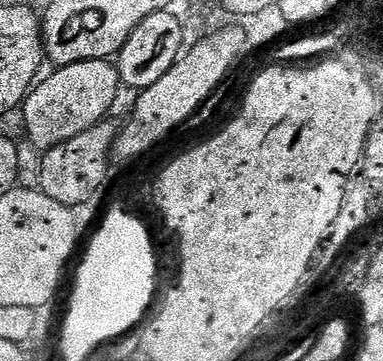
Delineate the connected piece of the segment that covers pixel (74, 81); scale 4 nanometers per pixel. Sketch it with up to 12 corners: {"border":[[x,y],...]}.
{"border":[[104,58],[58,66],[23,103],[41,152],[102,121],[122,89]]}

